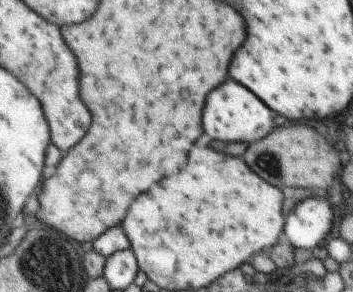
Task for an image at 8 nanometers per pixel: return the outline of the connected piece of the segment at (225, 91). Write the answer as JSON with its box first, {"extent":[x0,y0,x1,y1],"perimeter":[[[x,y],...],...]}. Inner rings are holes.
{"extent":[203,80,276,144],"perimeter":[[[227,80],[207,96],[203,108],[203,130],[213,140],[249,144],[265,138],[274,129],[275,116],[276,114],[260,98],[257,98],[256,94],[242,84],[237,84],[235,80]]]}

